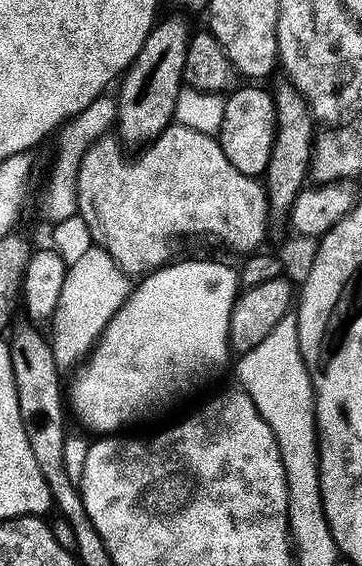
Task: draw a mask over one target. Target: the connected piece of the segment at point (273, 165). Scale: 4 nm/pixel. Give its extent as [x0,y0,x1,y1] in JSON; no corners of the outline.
[265,83,317,210]

